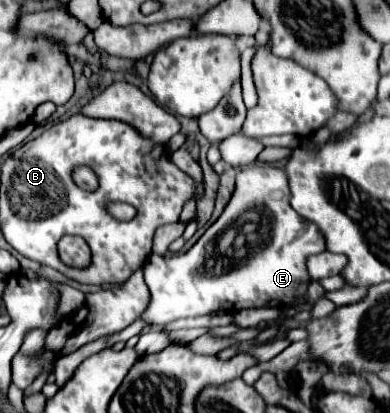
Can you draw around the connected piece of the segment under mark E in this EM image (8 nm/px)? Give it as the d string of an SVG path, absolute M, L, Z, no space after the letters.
M251 165L243 167L235 177L235 191L221 217L205 231L205 235L187 253L151 255L143 267L145 283L151 289L151 303L143 319L153 325L167 325L183 317L201 317L217 309L241 311L251 307L291 307L295 299L305 297L309 287L307 257L325 251L323 233L315 223L303 219L289 203L291 193L287 175L279 167Z

